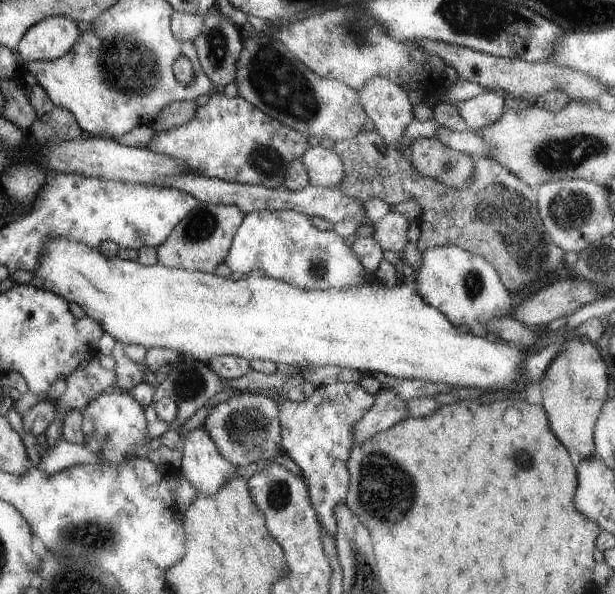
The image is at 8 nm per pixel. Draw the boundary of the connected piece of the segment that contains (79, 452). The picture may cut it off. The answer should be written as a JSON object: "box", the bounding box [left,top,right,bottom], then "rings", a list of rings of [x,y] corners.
{"box":[34,439,103,477],"rings":[[[60,439],[58,443],[51,443],[50,449],[40,456],[40,463],[34,468],[42,471],[46,477],[50,477],[50,475],[54,475],[62,469],[68,469],[72,465],[78,465],[78,463],[84,463],[84,465],[100,463],[102,465],[103,461],[100,459],[100,455],[92,453],[88,447]]]}

